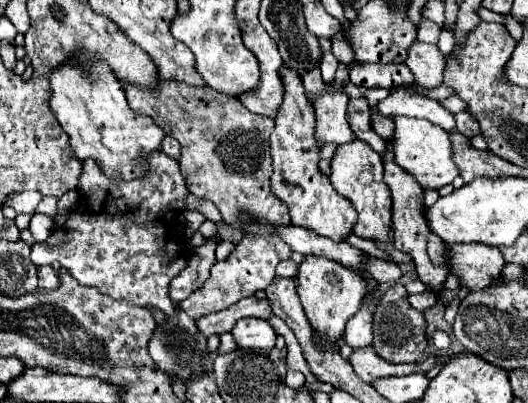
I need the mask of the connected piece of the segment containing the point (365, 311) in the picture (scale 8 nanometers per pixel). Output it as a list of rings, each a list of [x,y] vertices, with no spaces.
[[[355,270],[355,272],[365,280],[367,296],[363,298],[361,308],[353,314],[353,318],[347,322],[347,328],[345,328],[345,342],[353,350],[373,344],[373,314],[375,314],[373,292],[379,288],[379,284],[373,276],[369,276],[367,272],[361,272],[361,270]]]

